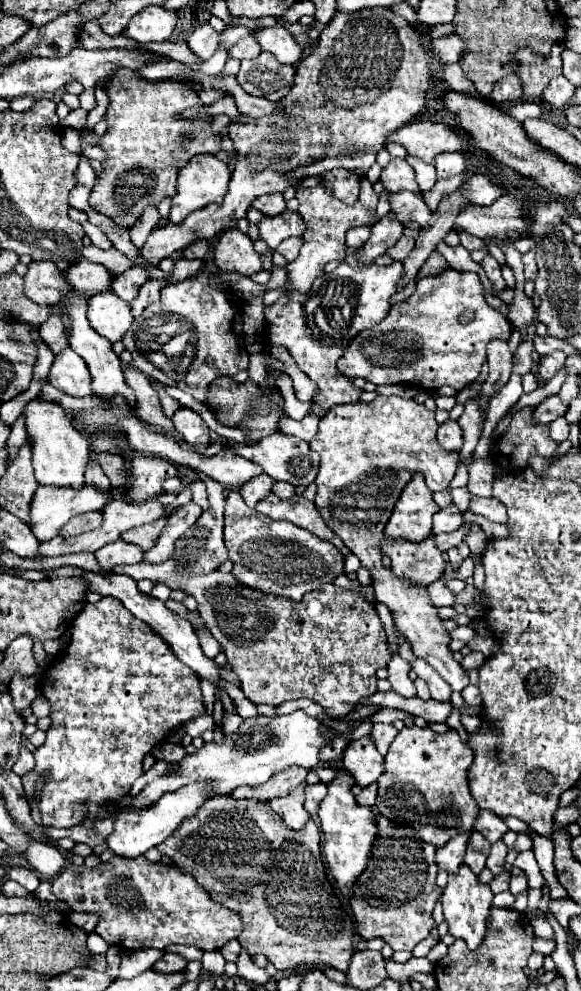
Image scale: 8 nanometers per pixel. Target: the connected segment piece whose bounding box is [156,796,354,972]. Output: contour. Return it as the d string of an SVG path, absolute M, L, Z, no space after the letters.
M214 796L206 806L202 806L202 812L188 818L156 848L170 856L184 874L194 876L216 902L240 914L244 930L238 940L250 954L264 954L280 972L296 970L304 964L332 966L340 972L348 970L354 954L354 920L342 908L340 898L328 880L320 858L320 830L314 820L310 820L302 830L290 830L268 804Z

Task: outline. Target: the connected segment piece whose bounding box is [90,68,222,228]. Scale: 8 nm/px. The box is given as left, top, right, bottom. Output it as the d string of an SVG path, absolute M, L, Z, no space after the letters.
M120 68L120 70L108 80L108 84L106 84L106 92L108 92L108 96L110 96L110 106L108 106L108 112L106 112L108 130L106 130L104 136L100 136L100 146L102 146L102 150L106 152L106 160L102 160L102 174L98 176L98 180L96 180L94 188L92 188L92 194L90 194L90 206L92 206L94 210L98 210L98 212L110 216L114 222L118 222L118 224L130 228L130 226L142 216L142 212L144 212L144 208L146 208L148 204L156 204L156 206L158 206L162 198L166 198L166 196L174 196L174 194L176 194L176 178L178 178L178 172L186 166L186 162L188 162L194 154L214 154L214 152L218 152L218 150L220 150L220 140L222 140L222 136L220 136L220 134L214 134L212 130L206 128L206 122L208 122L210 118L204 118L204 120L180 120L180 118L178 118L178 114L180 114L182 110L186 110L186 108L190 108L190 106L198 106L198 104L202 104L200 98L198 98L198 86L194 86L194 84L186 84L186 82L180 82L180 80L148 82L148 80L140 78L136 72L128 72L126 68Z

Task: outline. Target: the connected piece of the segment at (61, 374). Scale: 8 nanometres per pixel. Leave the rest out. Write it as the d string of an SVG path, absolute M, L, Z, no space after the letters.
M70 348L62 350L62 354L58 354L58 358L54 360L48 374L48 382L54 388L76 398L84 398L92 394L90 370L86 362Z

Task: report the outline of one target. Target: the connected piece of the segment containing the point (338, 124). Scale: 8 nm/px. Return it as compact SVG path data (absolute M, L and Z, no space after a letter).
M390 8L336 12L320 32L310 54L300 60L294 86L286 100L282 100L292 118L286 120L282 114L270 114L266 118L240 116L238 124L234 122L230 126L230 138L238 150L238 160L232 172L230 190L222 204L210 204L188 214L180 224L168 222L164 228L152 230L146 244L138 248L140 254L136 260L128 258L128 254L118 248L100 250L96 246L84 248L82 256L106 266L112 274L122 274L142 262L158 264L162 258L188 248L196 240L212 240L240 218L246 218L254 198L284 192L288 186L296 184L296 180L284 180L282 174L298 166L308 166L314 158L322 160L360 152L380 152L388 132L404 126L424 110L432 84L432 50L424 42L422 32L410 26L402 16L394 14Z

